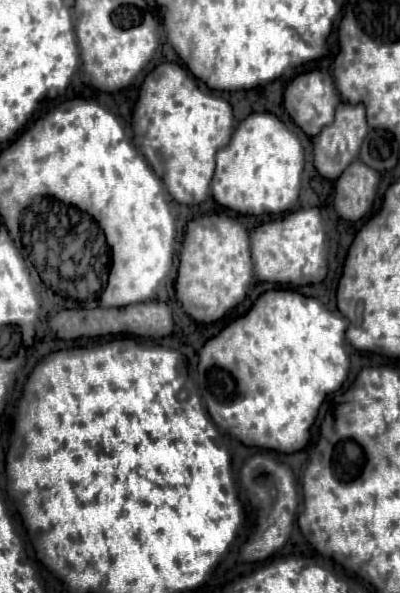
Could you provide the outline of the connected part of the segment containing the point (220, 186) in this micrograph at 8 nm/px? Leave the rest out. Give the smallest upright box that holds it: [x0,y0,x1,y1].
[211,114,303,216]

